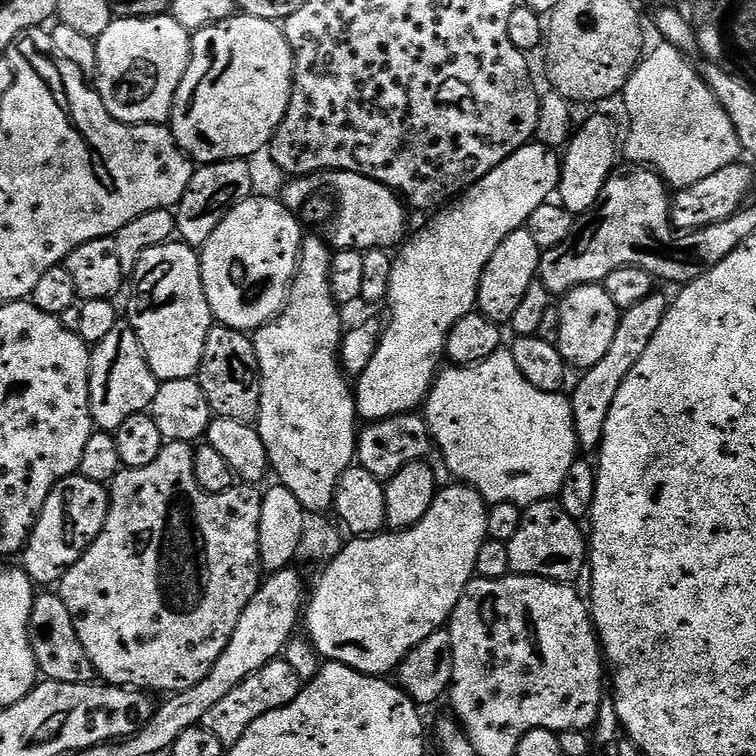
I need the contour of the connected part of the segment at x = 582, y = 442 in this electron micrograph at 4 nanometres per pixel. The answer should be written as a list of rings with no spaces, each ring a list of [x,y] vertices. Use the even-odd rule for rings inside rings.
[[[656,290],[650,298],[642,298],[638,306],[623,309],[610,350],[606,350],[602,362],[598,362],[581,375],[584,377],[577,382],[576,389],[570,392],[576,443],[583,451],[585,448],[586,451],[595,453],[599,449],[606,430],[606,418],[610,418],[610,406],[614,406],[614,397],[618,394],[618,386],[626,382],[626,374],[630,374],[638,358],[646,354],[646,346],[650,346],[654,334],[658,334],[658,326],[662,326],[662,318],[666,318],[669,303],[669,297],[664,297],[660,290]]]

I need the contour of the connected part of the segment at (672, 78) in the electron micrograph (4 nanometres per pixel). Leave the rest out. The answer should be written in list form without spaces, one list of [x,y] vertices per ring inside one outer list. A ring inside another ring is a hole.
[[[660,42],[657,45],[636,65],[622,93],[628,124],[628,137],[622,140],[622,152],[632,159],[629,161],[633,165],[651,168],[663,178],[665,184],[679,190],[694,186],[694,182],[702,182],[702,178],[710,178],[710,174],[722,170],[722,166],[737,163],[741,159],[742,149],[732,119],[710,90],[703,75],[697,74],[698,68],[688,61],[691,59],[672,44]],[[652,76],[664,76],[660,80],[660,93],[657,96],[652,96]]]

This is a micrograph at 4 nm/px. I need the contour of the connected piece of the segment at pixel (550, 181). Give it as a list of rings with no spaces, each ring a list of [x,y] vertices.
[[[535,142],[522,146],[514,154],[510,154],[510,158],[502,162],[502,166],[490,170],[486,178],[482,178],[447,206],[441,207],[435,213],[437,216],[421,232],[413,231],[403,241],[392,261],[390,290],[386,301],[388,328],[386,324],[374,358],[370,358],[370,366],[366,366],[366,370],[354,384],[356,414],[361,421],[375,422],[416,412],[428,399],[428,391],[436,383],[436,377],[442,368],[440,359],[443,361],[446,356],[450,330],[454,330],[456,323],[477,307],[476,299],[480,293],[482,274],[490,258],[494,258],[494,250],[498,250],[498,246],[502,246],[502,242],[506,242],[510,234],[525,227],[530,214],[534,214],[538,206],[549,203],[560,184],[561,163],[561,157],[555,148],[547,148],[546,145]]]

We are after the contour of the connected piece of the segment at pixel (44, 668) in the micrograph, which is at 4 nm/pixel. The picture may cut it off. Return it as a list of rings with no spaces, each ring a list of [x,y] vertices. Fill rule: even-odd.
[[[48,590],[43,594],[37,595],[36,601],[32,604],[30,614],[30,626],[28,627],[28,637],[32,643],[32,649],[36,655],[36,666],[41,677],[53,680],[54,682],[74,682],[75,684],[91,684],[97,679],[96,668],[90,662],[82,642],[72,625],[70,610],[66,610],[66,602],[55,591]]]

